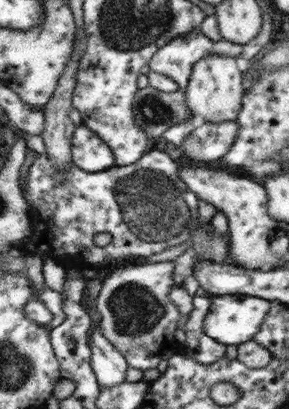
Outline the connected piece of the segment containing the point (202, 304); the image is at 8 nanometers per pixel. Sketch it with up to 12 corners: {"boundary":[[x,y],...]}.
{"boundary":[[192,295],[181,351],[201,364],[223,357],[220,345],[204,333],[209,299]]}

